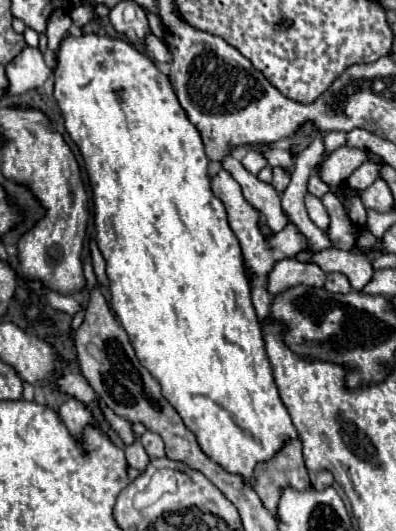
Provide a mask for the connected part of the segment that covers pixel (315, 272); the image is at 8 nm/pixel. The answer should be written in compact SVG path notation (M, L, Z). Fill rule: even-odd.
M285 258L273 264L267 274L267 290L269 294L279 294L291 286L307 284L307 286L323 286L325 274L317 264L301 264L293 258Z

